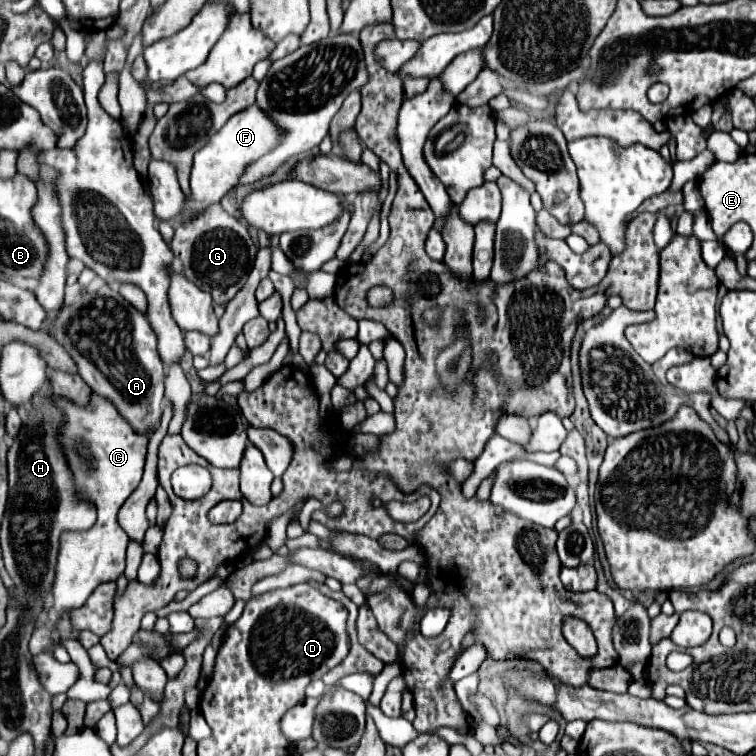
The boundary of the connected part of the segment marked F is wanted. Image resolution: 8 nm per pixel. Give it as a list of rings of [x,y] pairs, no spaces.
[[[257,105],[247,107],[245,111],[239,111],[225,123],[225,127],[215,133],[207,145],[195,153],[193,169],[191,169],[191,195],[185,199],[185,209],[179,213],[177,221],[187,223],[195,217],[203,215],[205,209],[213,203],[219,203],[237,183],[237,175],[241,175],[245,163],[251,163],[253,159],[259,159],[265,155],[265,151],[271,151],[277,145],[279,131],[261,115],[261,109]]]

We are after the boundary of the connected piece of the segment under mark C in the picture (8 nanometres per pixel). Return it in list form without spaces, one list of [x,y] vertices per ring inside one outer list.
[[[91,395],[91,405],[81,409],[73,407],[73,403],[65,403],[65,399],[57,399],[57,405],[63,409],[67,423],[61,431],[61,443],[65,449],[65,457],[69,459],[69,467],[87,493],[87,497],[97,507],[97,523],[89,531],[77,531],[65,535],[61,539],[61,551],[57,561],[57,579],[53,585],[53,607],[49,609],[49,619],[45,625],[37,627],[29,649],[33,655],[51,651],[51,655],[69,663],[71,657],[63,643],[53,643],[53,635],[57,631],[57,623],[63,613],[79,609],[93,589],[107,581],[117,581],[125,571],[125,549],[129,543],[127,533],[117,523],[117,513],[127,497],[137,489],[143,477],[143,465],[147,455],[147,439],[141,435],[133,435],[133,429],[117,415],[117,409],[99,395]]]

